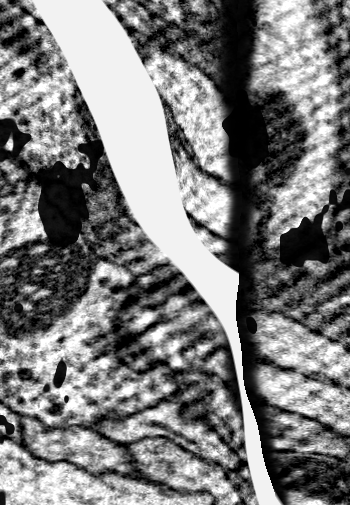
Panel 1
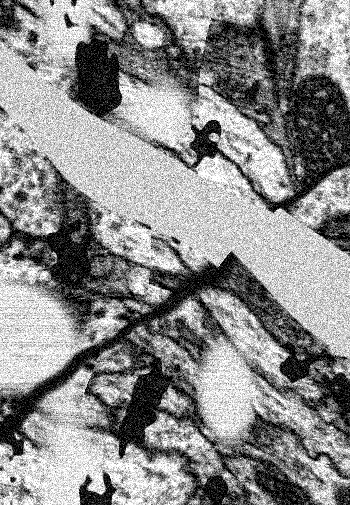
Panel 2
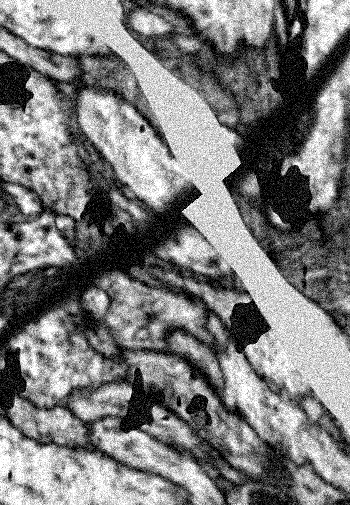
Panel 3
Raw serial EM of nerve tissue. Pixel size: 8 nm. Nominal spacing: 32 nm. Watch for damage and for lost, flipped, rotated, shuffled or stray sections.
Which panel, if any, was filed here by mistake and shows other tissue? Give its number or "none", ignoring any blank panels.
none

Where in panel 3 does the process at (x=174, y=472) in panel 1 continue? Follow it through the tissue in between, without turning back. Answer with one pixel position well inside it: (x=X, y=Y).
(x=120, y=440)

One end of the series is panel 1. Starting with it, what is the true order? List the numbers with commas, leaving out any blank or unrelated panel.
1, 3, 2

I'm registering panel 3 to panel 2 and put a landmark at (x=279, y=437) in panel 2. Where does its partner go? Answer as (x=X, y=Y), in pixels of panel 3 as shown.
(x=271, y=452)

